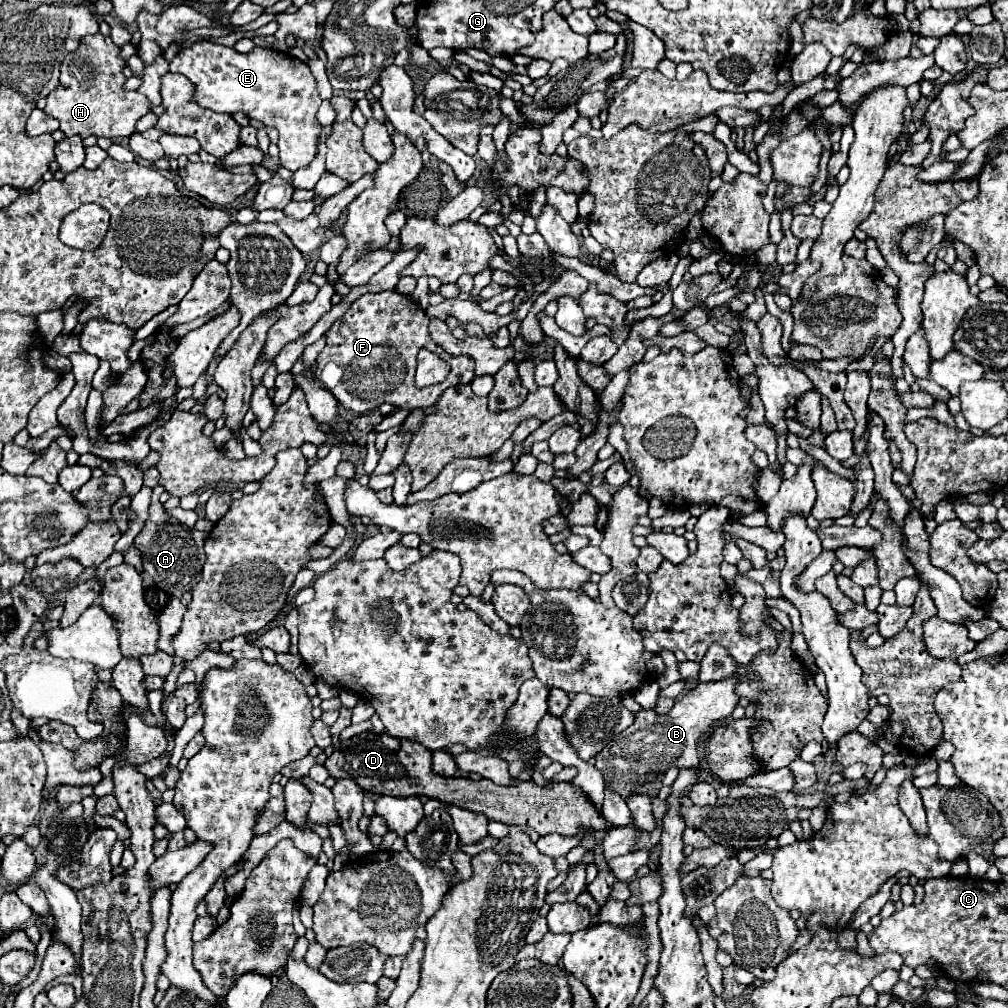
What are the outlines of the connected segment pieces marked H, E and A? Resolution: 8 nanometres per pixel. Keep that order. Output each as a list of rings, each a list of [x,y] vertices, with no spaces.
[[[98,32],[94,36],[82,38],[78,50],[62,60],[60,86],[48,94],[48,104],[44,112],[60,122],[60,130],[66,136],[132,136],[136,132],[136,122],[152,110],[146,96],[138,92],[128,92],[124,88],[128,78],[122,74],[122,70],[128,66],[128,62],[120,58],[120,50],[122,48],[112,42],[110,34],[102,36]]]
[[[198,42],[184,48],[170,62],[170,72],[190,78],[194,84],[194,102],[198,106],[226,114],[244,112],[248,118],[266,126],[276,126],[280,132],[280,166],[296,172],[314,160],[316,140],[322,130],[316,112],[322,98],[306,62],[274,48],[254,48],[248,54],[238,54],[234,48],[222,44]]]
[[[156,486],[152,492],[152,504],[150,504],[150,518],[146,520],[146,526],[138,532],[134,544],[142,550],[142,564],[144,572],[152,576],[152,580],[171,597],[180,598],[184,592],[190,592],[194,584],[198,584],[198,578],[202,576],[202,562],[206,562],[206,554],[202,550],[206,536],[204,532],[196,532],[192,528],[186,528],[172,518],[164,516],[164,508],[160,504],[162,486]]]

